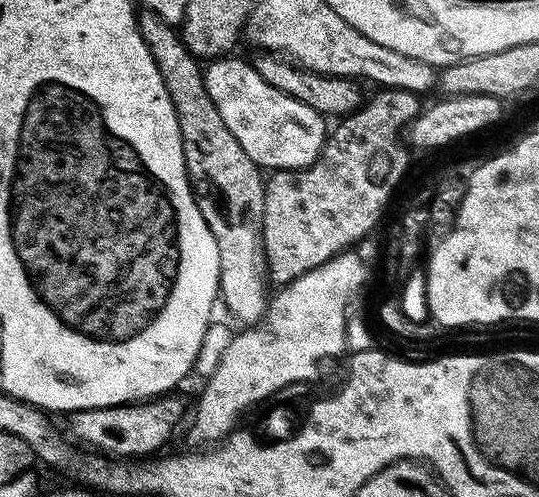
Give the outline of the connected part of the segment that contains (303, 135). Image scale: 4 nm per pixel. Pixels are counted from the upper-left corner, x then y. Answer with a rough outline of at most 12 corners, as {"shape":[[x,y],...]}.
{"shape":[[237,55],[207,95],[262,170],[306,169],[326,118]]}

